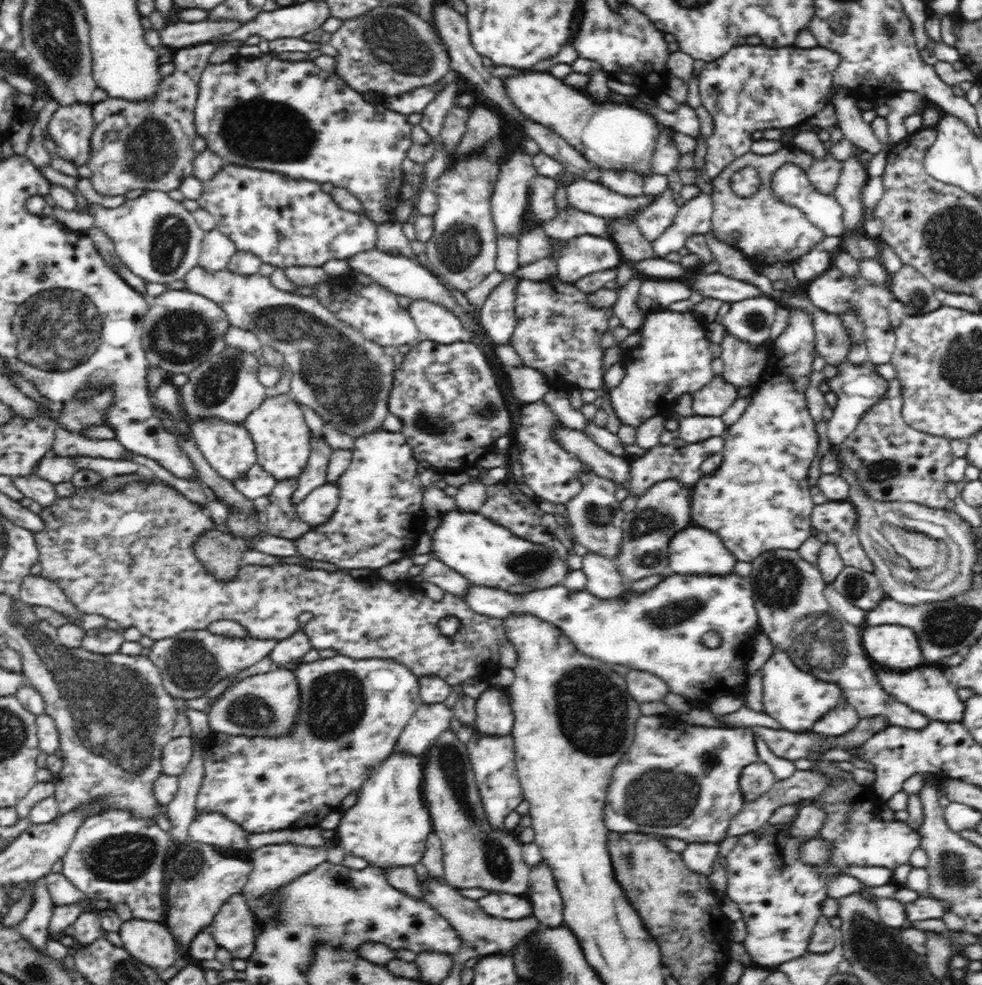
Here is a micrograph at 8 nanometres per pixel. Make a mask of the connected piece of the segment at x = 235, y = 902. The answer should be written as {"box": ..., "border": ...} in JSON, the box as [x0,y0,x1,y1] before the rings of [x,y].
{"box":[208,894,257,961],"border":[[[233,894],[219,908],[208,929],[217,945],[229,950],[233,958],[246,961],[254,954],[257,922],[245,895]]]}

